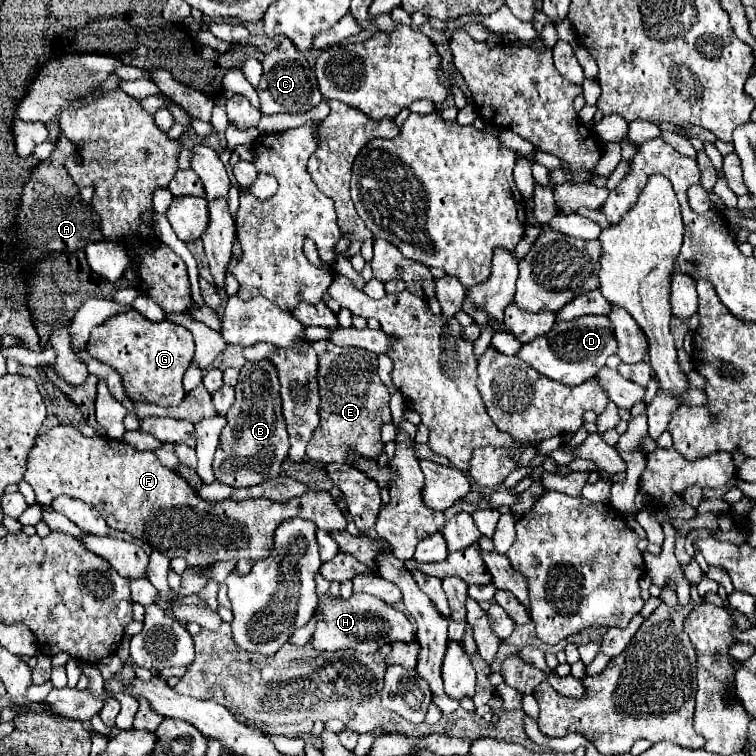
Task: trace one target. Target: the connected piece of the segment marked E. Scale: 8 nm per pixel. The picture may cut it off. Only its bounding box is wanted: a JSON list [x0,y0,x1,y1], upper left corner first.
[306,341,392,463]

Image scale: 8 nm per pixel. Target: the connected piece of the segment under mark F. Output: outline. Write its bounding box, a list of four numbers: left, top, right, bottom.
[24,425,340,565]

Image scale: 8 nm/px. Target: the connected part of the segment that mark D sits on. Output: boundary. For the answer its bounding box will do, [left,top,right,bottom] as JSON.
[518,315,616,385]

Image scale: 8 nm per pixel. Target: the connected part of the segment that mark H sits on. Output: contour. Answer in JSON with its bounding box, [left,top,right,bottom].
[310,593,416,653]

